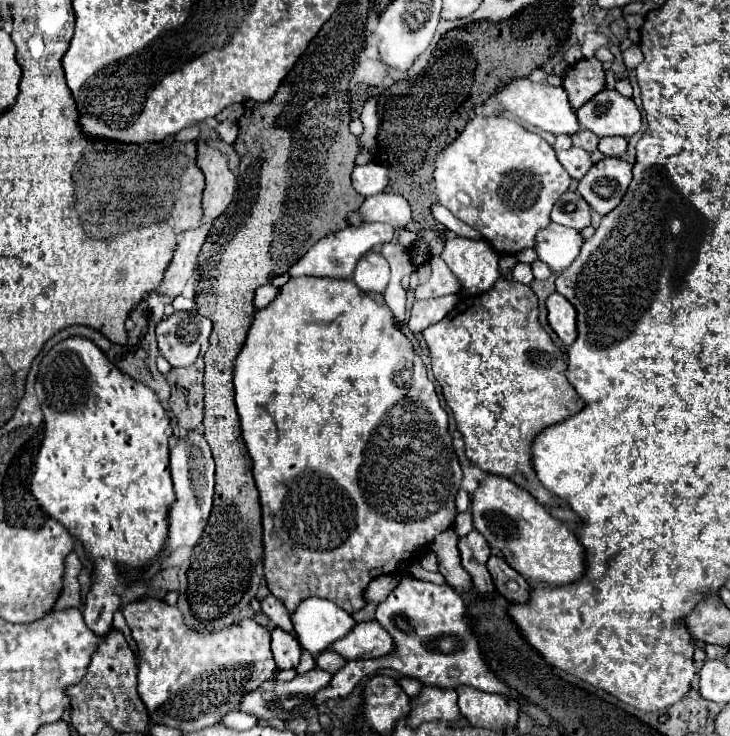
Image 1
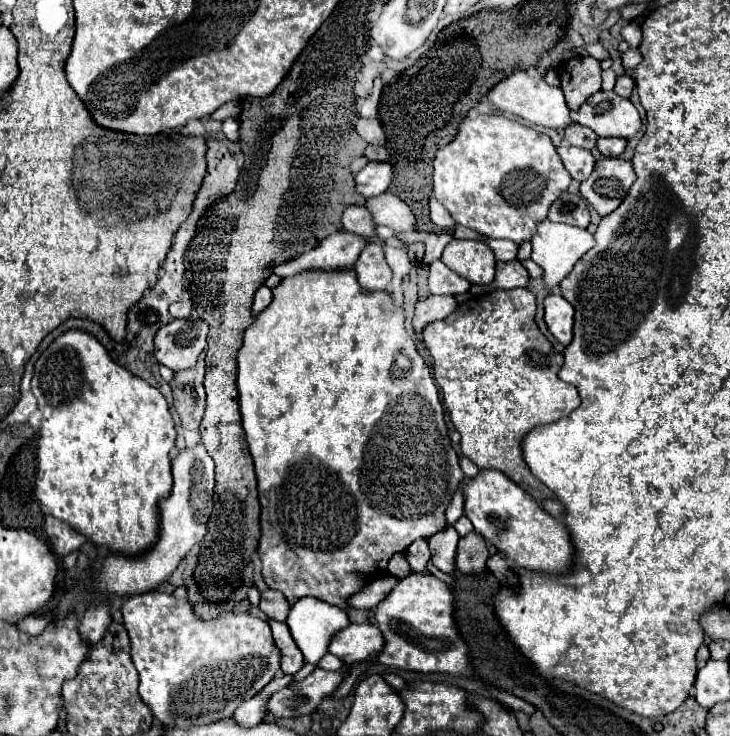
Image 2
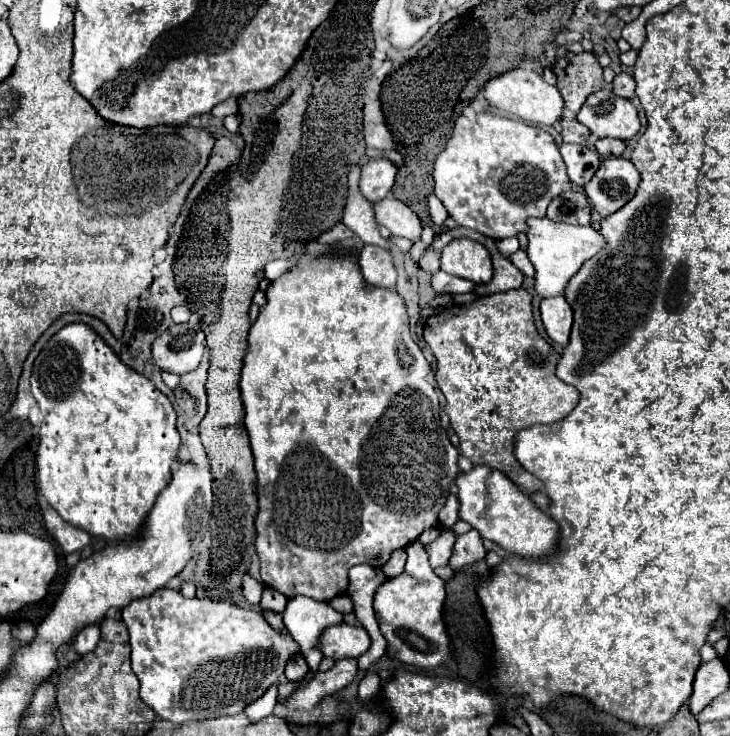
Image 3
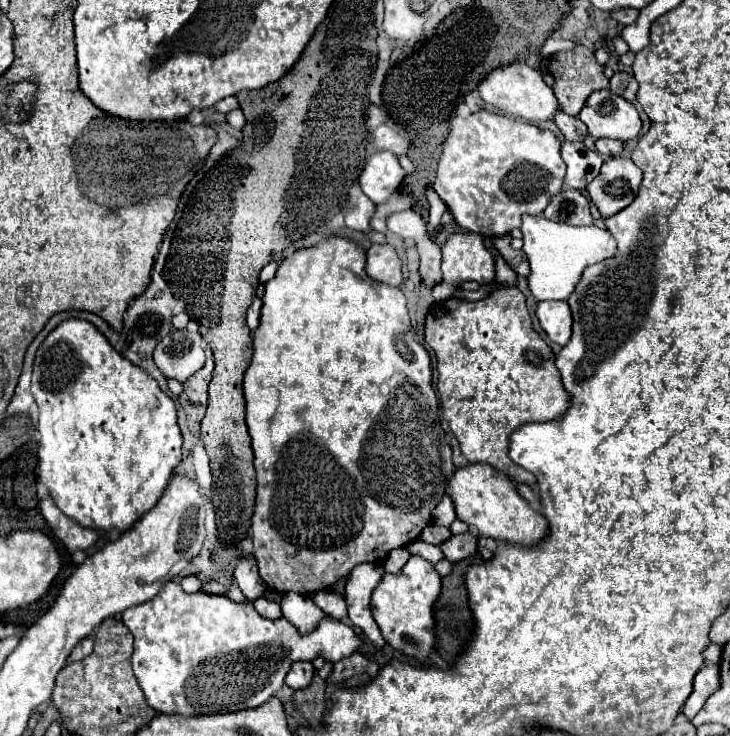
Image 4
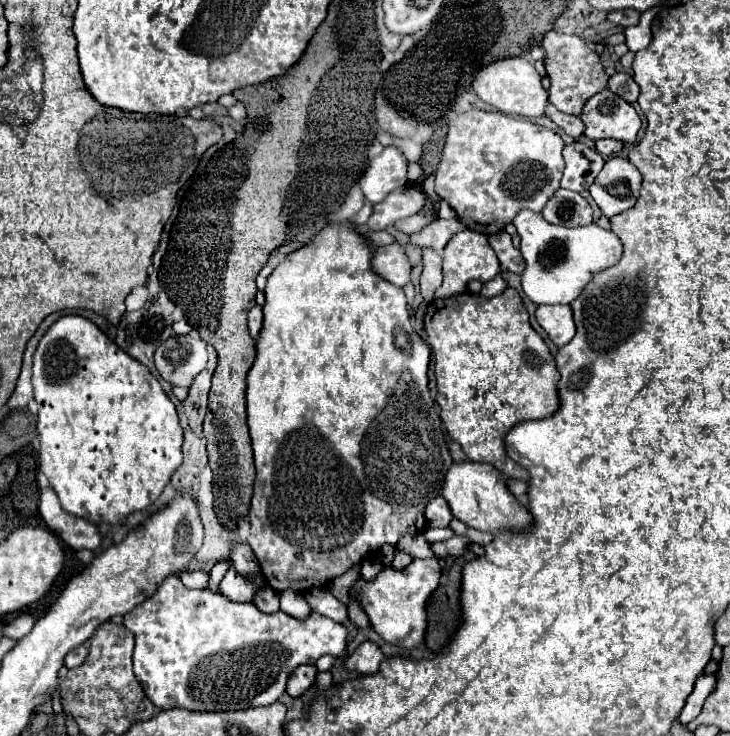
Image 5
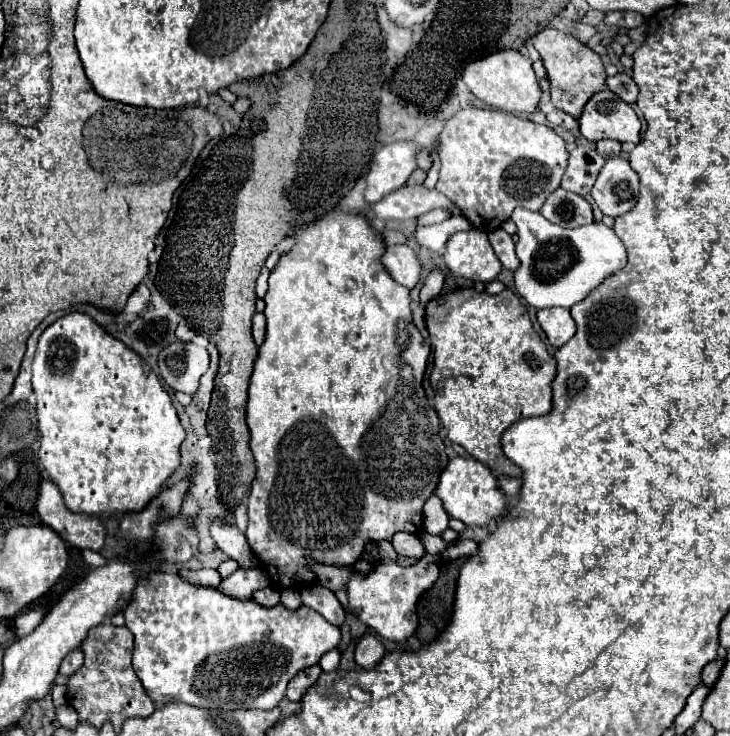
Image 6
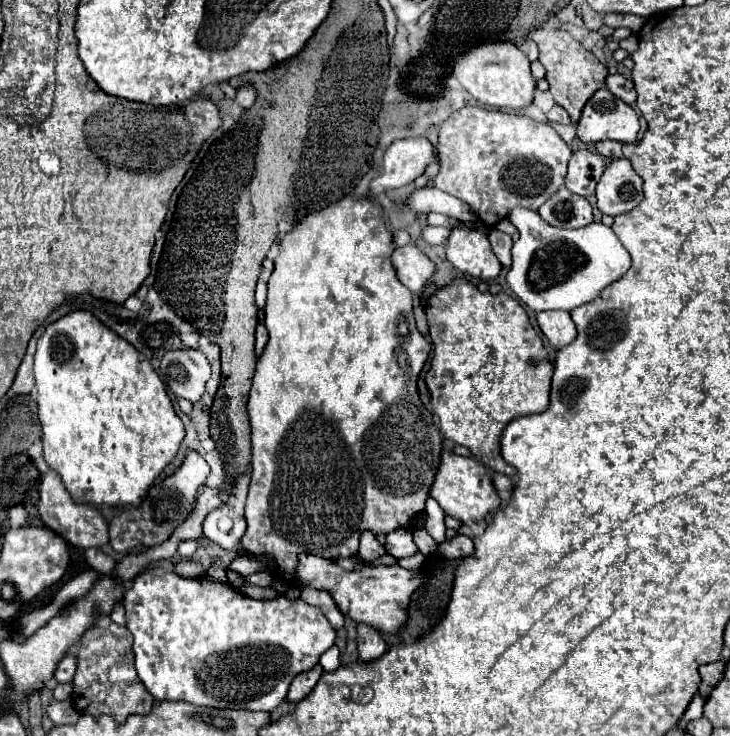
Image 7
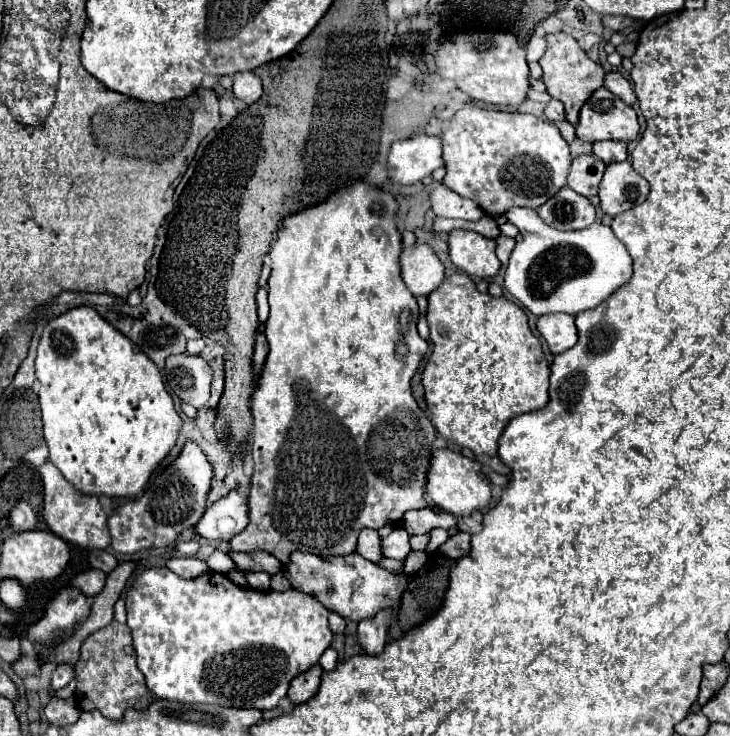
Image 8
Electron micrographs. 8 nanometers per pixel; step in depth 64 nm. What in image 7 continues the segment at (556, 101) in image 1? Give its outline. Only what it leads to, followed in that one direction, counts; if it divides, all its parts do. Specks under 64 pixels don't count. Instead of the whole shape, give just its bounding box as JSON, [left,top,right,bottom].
[450,42,536,108]

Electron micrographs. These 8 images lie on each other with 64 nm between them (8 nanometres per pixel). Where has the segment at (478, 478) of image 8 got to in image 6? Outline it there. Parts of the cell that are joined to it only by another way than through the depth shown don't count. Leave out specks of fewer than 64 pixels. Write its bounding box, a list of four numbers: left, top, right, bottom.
[434,456,506,526]

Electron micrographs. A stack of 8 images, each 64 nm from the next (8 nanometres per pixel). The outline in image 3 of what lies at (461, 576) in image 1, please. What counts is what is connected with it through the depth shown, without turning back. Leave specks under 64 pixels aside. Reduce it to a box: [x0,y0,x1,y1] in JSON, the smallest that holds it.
[426,530,454,568]

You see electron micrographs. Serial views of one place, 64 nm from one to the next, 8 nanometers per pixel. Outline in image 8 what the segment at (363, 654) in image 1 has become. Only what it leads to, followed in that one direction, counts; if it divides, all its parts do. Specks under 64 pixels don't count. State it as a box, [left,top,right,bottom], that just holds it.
[126,568,334,710]

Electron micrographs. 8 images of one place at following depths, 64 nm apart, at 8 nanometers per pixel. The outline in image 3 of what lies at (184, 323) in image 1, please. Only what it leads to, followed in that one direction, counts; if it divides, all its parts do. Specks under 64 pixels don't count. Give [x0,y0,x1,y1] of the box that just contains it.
[152,324,204,376]

